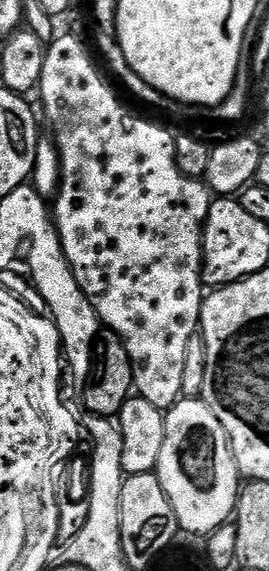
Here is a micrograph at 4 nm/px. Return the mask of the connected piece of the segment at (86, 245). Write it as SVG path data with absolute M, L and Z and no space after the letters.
M68 34L65 38L57 37L47 47L46 64L42 68L42 80L38 87L40 102L44 105L44 114L52 125L54 141L60 151L60 189L54 199L54 221L60 243L64 249L66 260L74 272L74 280L78 280L78 288L86 292L94 312L100 317L101 323L107 329L114 331L126 344L126 352L132 365L132 385L139 397L150 400L154 408L169 411L180 401L182 388L182 372L186 372L186 344L190 344L190 336L198 332L200 325L200 310L204 307L206 287L204 284L204 221L208 218L208 209L214 201L207 185L199 178L188 178L179 170L176 159L176 139L173 132L156 122L147 122L136 114L131 114L122 103L116 99L116 94L104 83L102 75L96 71L90 55L84 51L84 46Z

